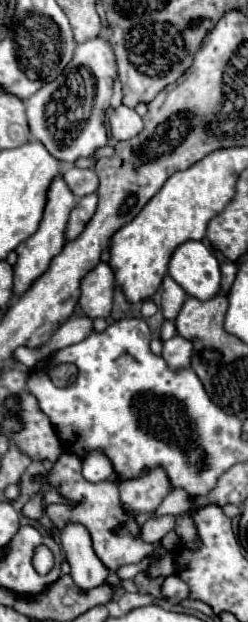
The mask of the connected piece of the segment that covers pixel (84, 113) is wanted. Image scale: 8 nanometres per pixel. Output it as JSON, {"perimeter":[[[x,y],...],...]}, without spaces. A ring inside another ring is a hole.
{"perimeter":[[[96,36],[76,44],[74,56],[62,74],[32,94],[26,104],[28,126],[32,138],[42,142],[58,160],[72,164],[76,158],[88,158],[98,148],[106,146],[106,110],[110,108],[112,86],[118,76],[112,46]]]}

